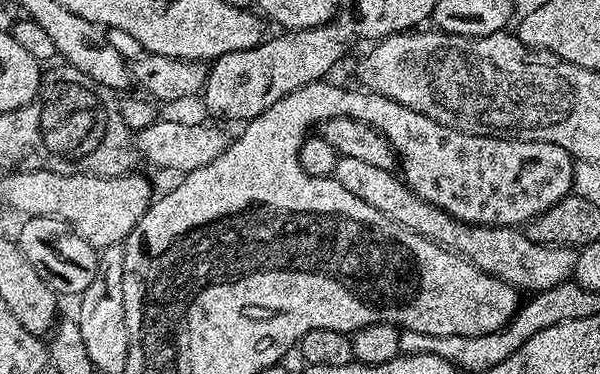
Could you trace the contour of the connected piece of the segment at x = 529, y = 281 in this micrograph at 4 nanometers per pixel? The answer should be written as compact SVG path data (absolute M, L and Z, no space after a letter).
M340 157L333 176L341 183L341 187L345 187L345 191L353 191L357 199L365 199L365 203L369 203L369 207L377 207L381 215L461 257L466 257L481 271L509 283L517 290L528 289L526 292L534 295L572 280L575 272L574 248L565 245L538 245L527 237L522 228L510 225L467 225L441 211L441 207L433 207L433 203L418 197L392 170L373 167L373 163L364 163L361 159Z

